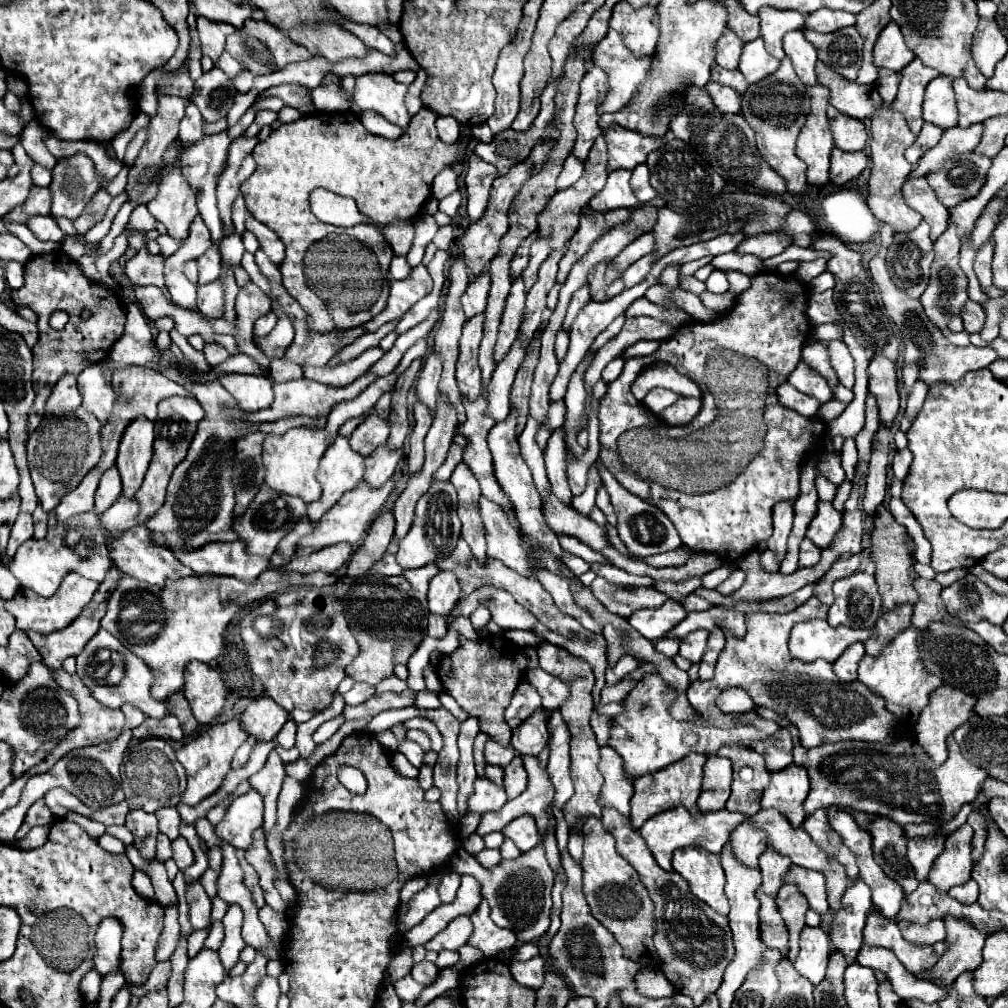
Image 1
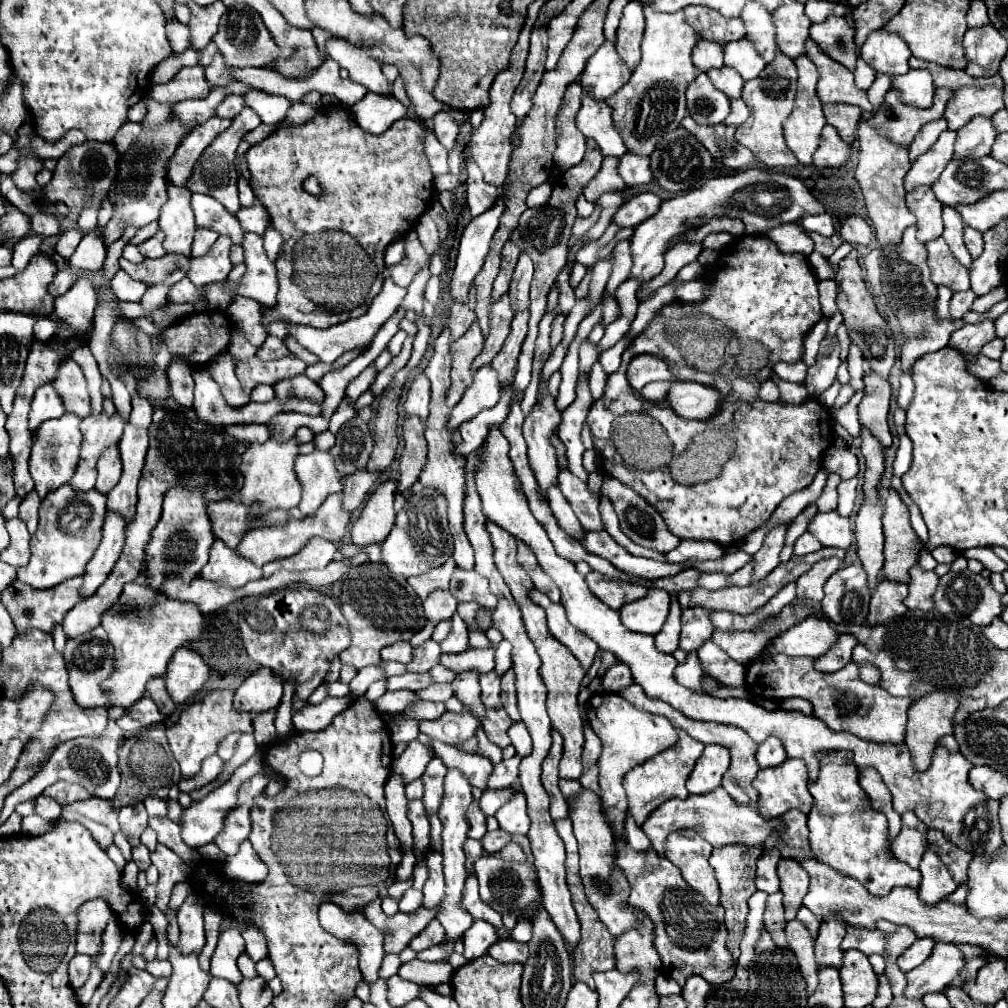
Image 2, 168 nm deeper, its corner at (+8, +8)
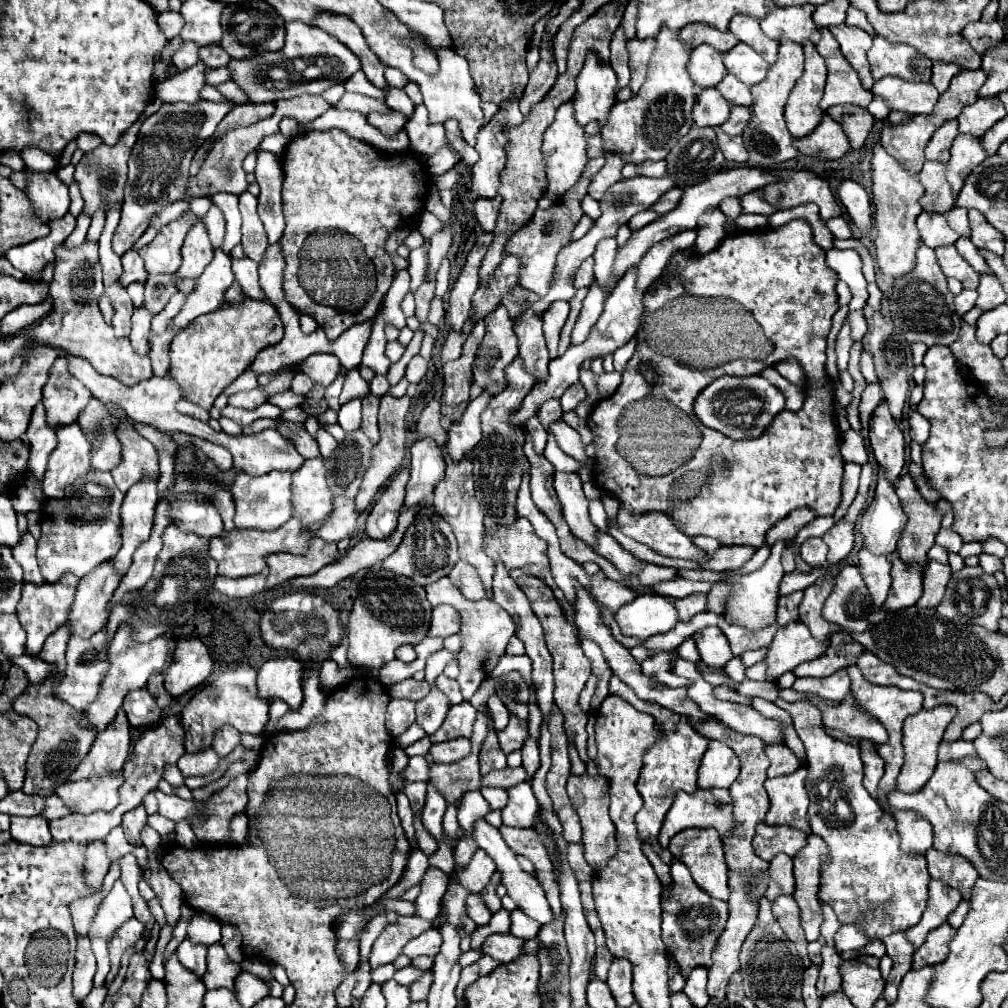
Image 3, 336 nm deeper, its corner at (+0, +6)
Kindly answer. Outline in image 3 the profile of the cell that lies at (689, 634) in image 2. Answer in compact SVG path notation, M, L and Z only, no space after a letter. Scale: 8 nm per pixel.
M705 628L705 630L697 632L697 636L693 636L693 640L699 648L701 660L707 666L723 668L733 658L729 642L727 642L725 634L719 628Z

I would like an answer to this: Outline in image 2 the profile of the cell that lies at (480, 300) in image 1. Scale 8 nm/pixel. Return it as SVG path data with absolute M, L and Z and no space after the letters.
M471 286L469 290L469 300L467 302L453 302L447 326L451 330L451 342L457 340L471 324L475 322L475 288Z

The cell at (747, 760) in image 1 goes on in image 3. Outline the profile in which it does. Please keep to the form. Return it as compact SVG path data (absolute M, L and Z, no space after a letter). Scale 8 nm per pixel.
M703 722L703 724L693 724L693 728L697 728L705 738L709 740L719 740L723 744L727 744L735 754L737 758L741 760L741 774L739 778L731 784L729 788L729 794L733 796L733 820L735 820L735 828L733 832L729 832L723 840L723 850L725 850L725 860L727 860L727 866L731 872L737 872L741 878L755 878L759 876L761 872L767 870L767 862L761 860L759 856L753 854L753 848L751 848L751 838L755 834L755 826L757 822L761 822L769 810L769 798L767 798L767 792L763 788L763 782L767 780L767 768L769 768L769 760L765 756L765 744L757 738L757 736L745 736L745 734L739 734L719 722Z

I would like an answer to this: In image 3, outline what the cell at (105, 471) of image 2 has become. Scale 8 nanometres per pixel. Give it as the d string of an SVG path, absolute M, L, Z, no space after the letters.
M127 422L119 424L117 438L123 446L123 460L117 468L111 470L117 488L127 492L133 484L141 482L145 474L159 480L159 456L151 442L137 434L135 428Z

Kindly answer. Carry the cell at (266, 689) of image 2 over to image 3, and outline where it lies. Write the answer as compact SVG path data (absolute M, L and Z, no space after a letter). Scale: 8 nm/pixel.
M281 656L281 658L269 658L261 668L257 676L259 694L265 698L281 698L285 700L293 710L301 706L303 702L303 662L293 656Z

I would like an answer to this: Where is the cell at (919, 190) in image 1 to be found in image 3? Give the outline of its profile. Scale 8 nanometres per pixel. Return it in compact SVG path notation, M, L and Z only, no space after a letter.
M921 212L917 218L917 226L921 232L921 240L929 248L941 248L941 246L951 246L957 242L959 234L949 228L947 220L943 214L931 214L931 212Z

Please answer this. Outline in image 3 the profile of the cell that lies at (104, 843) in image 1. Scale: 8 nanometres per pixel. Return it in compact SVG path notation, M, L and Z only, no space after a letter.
M115 882L111 892L103 898L97 916L93 918L93 924L89 928L89 940L91 950L97 958L97 974L95 974L95 986L103 986L105 976L109 974L109 956L107 956L107 944L109 936L115 932L117 926L121 926L125 920L133 916L131 898L121 882Z

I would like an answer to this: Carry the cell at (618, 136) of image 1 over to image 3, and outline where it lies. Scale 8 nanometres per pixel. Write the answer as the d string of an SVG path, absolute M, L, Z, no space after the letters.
M587 52L585 64L577 74L577 90L573 96L575 120L579 124L589 124L591 120L605 124L613 106L615 84L615 70L595 52Z

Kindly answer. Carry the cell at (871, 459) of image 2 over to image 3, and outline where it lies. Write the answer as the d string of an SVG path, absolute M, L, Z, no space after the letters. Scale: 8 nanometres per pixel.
M879 472L875 498L861 514L859 532L863 536L863 546L875 554L891 554L897 548L901 530L907 524L907 516L897 500L895 488Z

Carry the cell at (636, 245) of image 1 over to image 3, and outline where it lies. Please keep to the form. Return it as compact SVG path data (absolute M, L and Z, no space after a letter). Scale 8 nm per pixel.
M597 282L591 284L589 294L587 294L587 298L583 300L581 314L579 314L579 318L577 318L577 322L575 322L575 328L573 328L573 332L571 332L571 344L581 344L581 342L587 340L591 326L597 322L597 316L601 314L603 302L605 302L605 292L603 292L603 288L601 288Z

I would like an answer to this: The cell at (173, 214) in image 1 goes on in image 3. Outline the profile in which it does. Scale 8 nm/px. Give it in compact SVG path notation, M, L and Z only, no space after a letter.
M201 222L189 230L181 254L183 254L183 266L177 272L177 276L181 278L199 278L205 266L213 260L213 246Z

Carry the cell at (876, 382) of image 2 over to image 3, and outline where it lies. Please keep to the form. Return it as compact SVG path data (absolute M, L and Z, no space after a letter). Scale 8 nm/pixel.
M885 402L877 406L869 422L869 438L885 478L893 484L905 466L905 440L899 424L889 414Z

